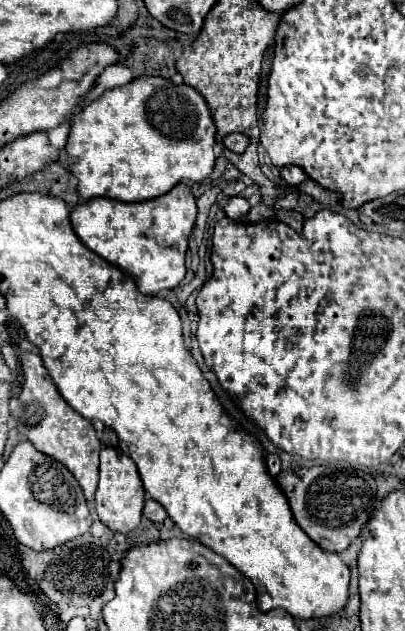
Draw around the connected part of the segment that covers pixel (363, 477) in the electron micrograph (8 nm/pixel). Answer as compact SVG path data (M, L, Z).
M321 464L295 470L283 470L277 476L297 524L303 532L327 552L343 552L361 534L379 506L377 484L371 472L349 464Z

